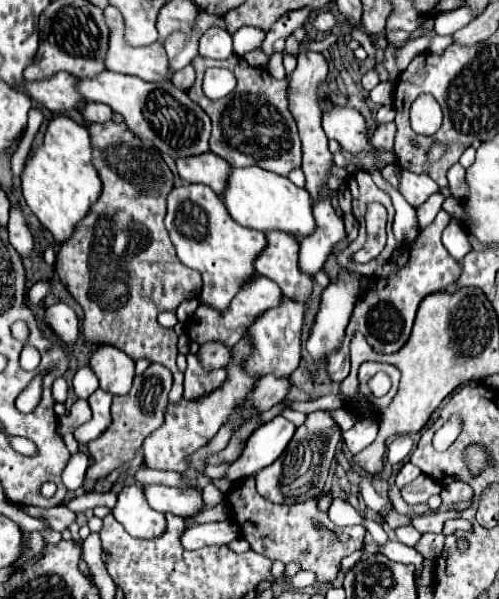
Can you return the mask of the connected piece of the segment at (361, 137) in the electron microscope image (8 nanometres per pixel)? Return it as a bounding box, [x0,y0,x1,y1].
[322,105,398,165]

